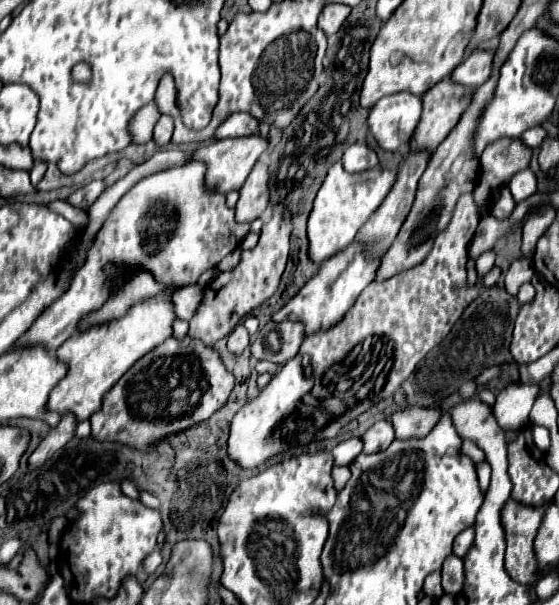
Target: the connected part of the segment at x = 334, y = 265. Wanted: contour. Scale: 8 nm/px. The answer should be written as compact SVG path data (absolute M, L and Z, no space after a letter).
M352 243L348 249L324 261L320 265L320 271L296 293L296 297L292 297L278 313L272 315L272 321L282 323L286 319L298 319L306 325L308 335L316 329L330 329L330 325L336 325L346 315L346 311L354 305L358 295L374 281L378 265L380 265L380 257L370 259L360 243Z

